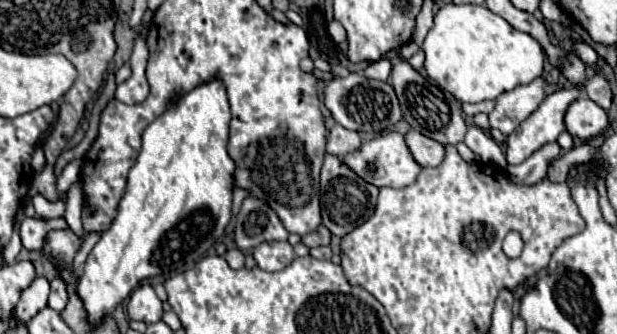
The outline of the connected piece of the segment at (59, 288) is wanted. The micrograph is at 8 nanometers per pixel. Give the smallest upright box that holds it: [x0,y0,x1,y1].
[49,278,69,312]

